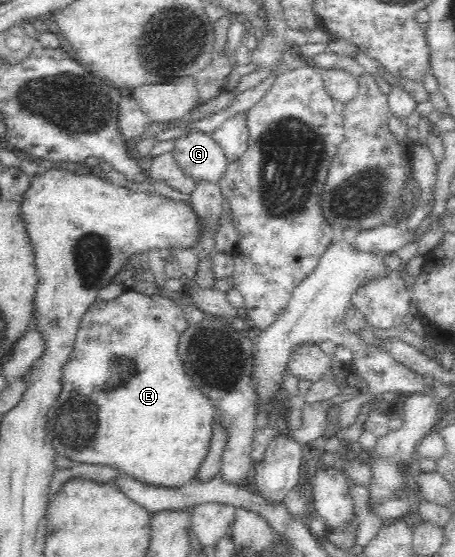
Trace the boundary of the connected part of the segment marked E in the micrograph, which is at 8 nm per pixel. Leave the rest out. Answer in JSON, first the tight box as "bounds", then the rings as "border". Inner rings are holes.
{"bounds":[43,288,217,489],"border":[[[125,288],[122,294],[112,300],[100,297],[87,308],[79,320],[79,326],[77,326],[77,332],[73,338],[73,344],[71,344],[71,353],[68,354],[67,361],[63,363],[63,368],[59,372],[59,394],[57,394],[55,402],[47,408],[47,414],[43,416],[43,438],[51,443],[57,458],[70,458],[77,463],[107,465],[119,473],[128,474],[135,480],[154,487],[176,489],[198,478],[202,464],[209,454],[217,422],[213,403],[193,386],[193,382],[187,378],[187,374],[183,370],[183,363],[177,356],[179,336],[187,326],[185,317],[181,307],[168,297],[163,297],[157,293],[142,294],[131,288]]]}

